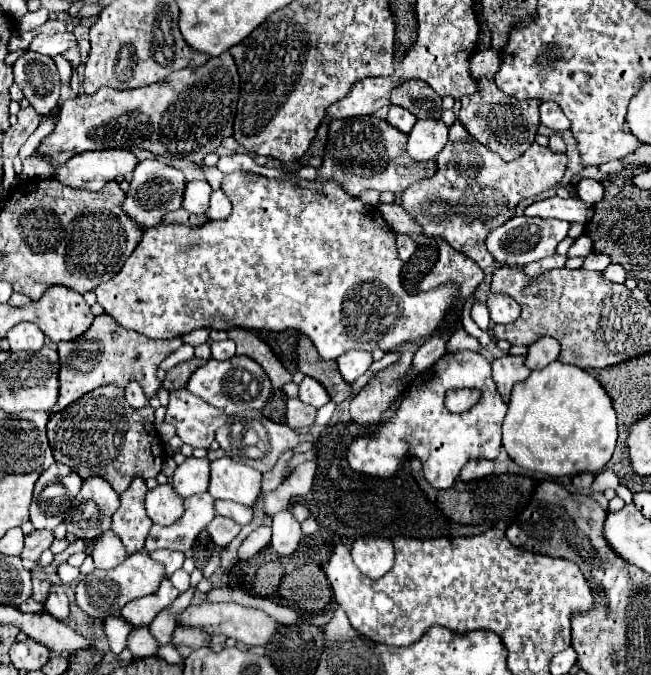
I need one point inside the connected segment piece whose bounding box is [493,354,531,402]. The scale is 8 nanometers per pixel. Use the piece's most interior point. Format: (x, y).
(508, 370)

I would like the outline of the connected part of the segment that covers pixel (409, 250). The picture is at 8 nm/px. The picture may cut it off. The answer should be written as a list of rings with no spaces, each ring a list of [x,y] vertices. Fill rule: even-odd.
[[[399,234],[397,236],[397,248],[399,248],[399,256],[401,260],[409,260],[409,256],[417,250],[417,242],[409,236],[409,234]]]

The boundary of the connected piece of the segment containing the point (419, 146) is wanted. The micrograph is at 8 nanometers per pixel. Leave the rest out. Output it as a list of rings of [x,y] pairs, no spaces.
[[[417,120],[407,142],[407,154],[417,160],[433,160],[447,144],[449,128],[443,120]]]

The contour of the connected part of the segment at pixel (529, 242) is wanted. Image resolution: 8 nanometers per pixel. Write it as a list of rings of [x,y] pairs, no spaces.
[[[515,216],[501,224],[499,228],[493,228],[489,236],[485,238],[487,250],[491,252],[493,260],[501,266],[509,268],[523,268],[531,262],[537,262],[545,256],[553,256],[557,244],[567,236],[569,222],[565,220],[551,220],[551,218],[529,218],[529,216]]]

